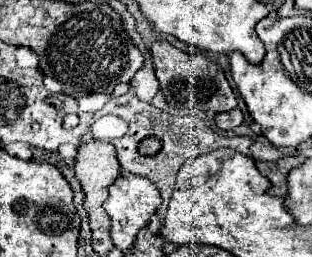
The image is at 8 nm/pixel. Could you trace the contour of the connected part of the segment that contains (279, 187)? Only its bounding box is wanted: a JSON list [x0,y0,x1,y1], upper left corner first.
[255,158,291,196]

